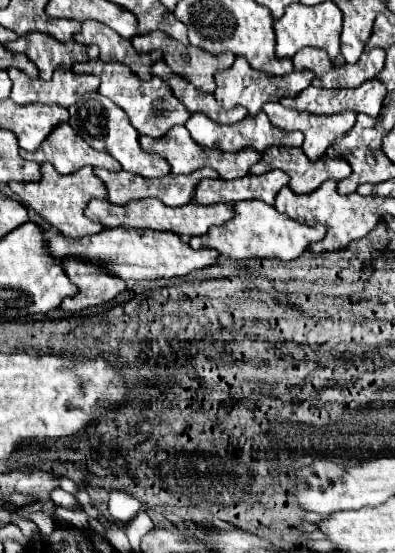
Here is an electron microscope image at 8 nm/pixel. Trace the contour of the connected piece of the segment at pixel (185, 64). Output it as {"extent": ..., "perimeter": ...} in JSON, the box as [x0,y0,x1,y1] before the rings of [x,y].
{"extent":[131,32,221,92],"perimeter":[[[149,32],[143,36],[133,36],[131,42],[137,48],[137,52],[149,52],[157,48],[163,50],[163,60],[175,74],[191,80],[201,92],[215,90],[213,74],[221,68],[219,56],[211,56],[209,52],[195,46],[183,46],[171,36],[165,36],[165,32]]]}

